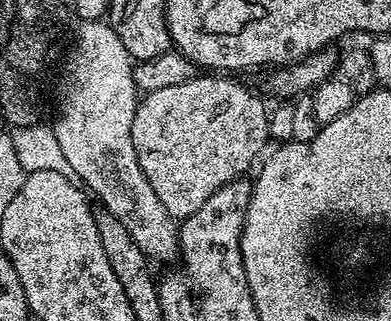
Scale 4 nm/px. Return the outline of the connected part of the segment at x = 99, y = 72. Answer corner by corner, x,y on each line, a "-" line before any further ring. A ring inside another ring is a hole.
107,20
86,21
79,27
81,29
72,41
72,50
69,51
68,58
64,61
64,70
60,73
60,86
56,89
56,122
52,121
50,126
67,159
70,159
71,166
77,171
83,188
93,198
96,196
102,203
100,205
130,231
131,238
138,243
146,257
153,262
175,262
180,251
177,218
169,215
154,187
150,187
134,151
132,128
138,104
138,90
132,74
132,57
126,47
122,47
122,39
114,35

